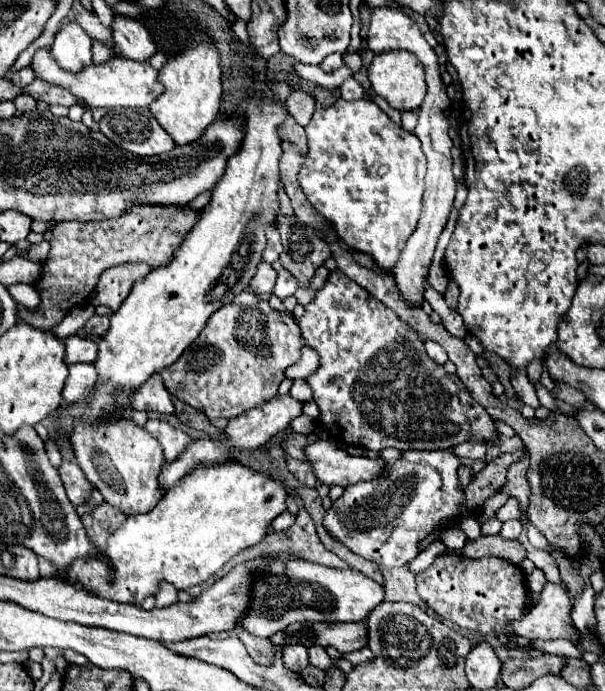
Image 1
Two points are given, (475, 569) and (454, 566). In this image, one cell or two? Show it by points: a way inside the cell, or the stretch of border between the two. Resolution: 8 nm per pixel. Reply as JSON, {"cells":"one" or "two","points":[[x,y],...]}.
{"cells":"one","points":[[465,563]]}

